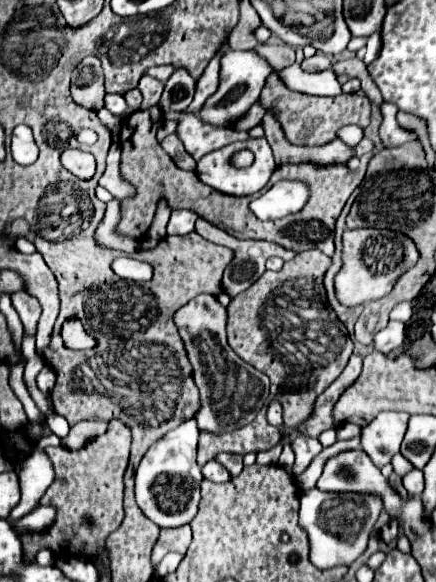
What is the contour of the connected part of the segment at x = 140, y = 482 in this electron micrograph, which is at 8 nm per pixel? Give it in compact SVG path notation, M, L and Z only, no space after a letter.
M195 419L181 423L159 439L141 459L135 471L135 495L141 511L159 527L175 529L189 525L199 511L199 487L203 481L201 467L197 465L199 429Z

